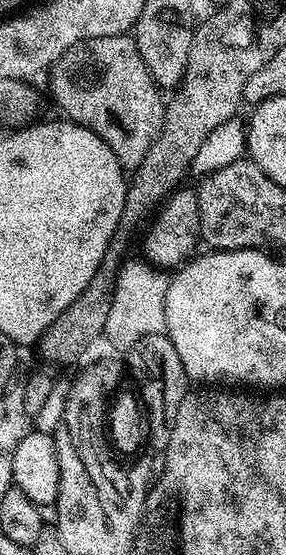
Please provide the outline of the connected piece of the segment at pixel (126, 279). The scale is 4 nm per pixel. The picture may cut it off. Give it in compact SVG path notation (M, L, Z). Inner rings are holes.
M144 260L139 262L123 261L116 276L116 288L112 292L112 309L108 312L108 324L104 335L105 341L110 341L119 352L125 352L136 344L136 340L144 340L144 336L163 333L166 329L166 288L167 275L162 275L159 269L153 268Z

